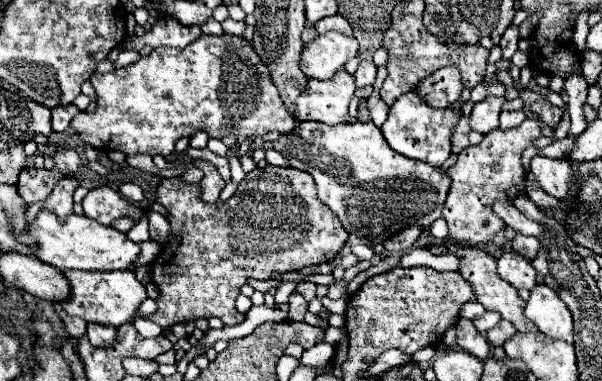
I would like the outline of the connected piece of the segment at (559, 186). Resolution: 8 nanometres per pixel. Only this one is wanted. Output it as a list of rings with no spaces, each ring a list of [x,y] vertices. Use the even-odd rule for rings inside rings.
[[[534,156],[530,160],[530,172],[538,178],[540,186],[556,196],[564,198],[572,184],[572,170],[568,160],[552,160],[546,156]]]

